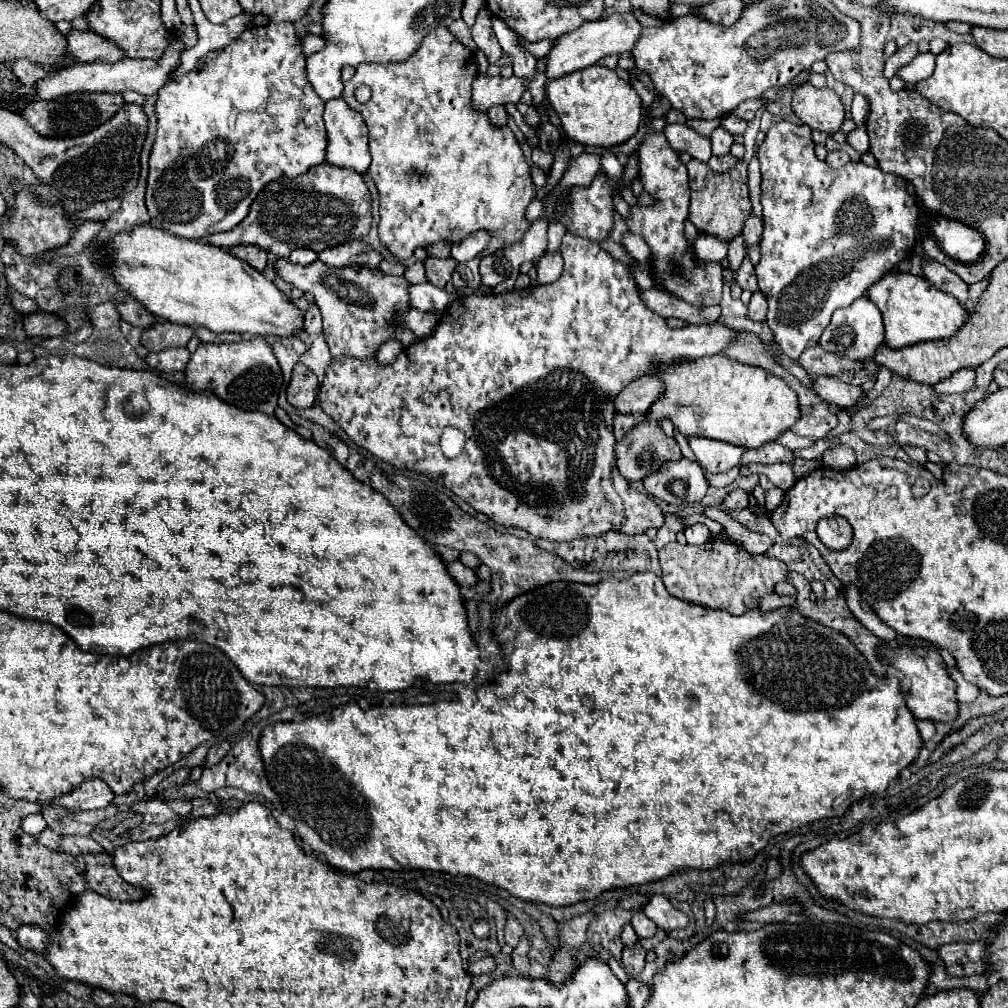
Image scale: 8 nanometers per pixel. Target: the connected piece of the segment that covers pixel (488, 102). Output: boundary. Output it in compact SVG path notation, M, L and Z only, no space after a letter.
M481 74L475 82L473 82L473 102L475 108L481 110L489 110L493 104L517 104L521 100L521 94L527 90L525 84L529 80L525 78L503 78L503 76L489 76L489 74Z

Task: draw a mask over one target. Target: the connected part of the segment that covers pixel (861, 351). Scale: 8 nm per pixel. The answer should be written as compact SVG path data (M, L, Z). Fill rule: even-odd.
M863 296L857 298L853 304L849 304L847 308L835 310L819 344L829 352L837 352L851 360L863 360L869 372L877 372L877 366L873 364L873 352L877 350L877 346L883 344L883 320L879 308L867 296Z

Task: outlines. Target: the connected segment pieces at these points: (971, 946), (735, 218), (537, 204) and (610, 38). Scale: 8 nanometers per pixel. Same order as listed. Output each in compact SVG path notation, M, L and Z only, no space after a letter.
M985 940L975 942L957 942L945 944L939 948L941 960L945 960L945 968L951 976L971 976L985 972Z
M691 160L689 170L689 188L691 188L691 206L689 220L695 224L699 234L713 234L725 242L731 242L741 234L745 220L751 216L751 200L747 186L747 162L739 162L731 172L717 174L705 162Z
M535 198L535 200L531 200L531 204L529 204L529 208L525 210L525 218L529 220L529 222L533 222L533 220L537 220L541 214L543 214L543 202L545 200L539 200L539 198Z
M632 11L614 13L608 18L599 18L595 22L585 22L583 26L579 26L571 34L557 38L553 50L547 56L549 64L547 64L545 73L548 82L555 80L555 78L561 78L565 74L577 72L581 68L587 68L591 64L597 64L603 56L629 52L633 48L633 44L639 40L641 30L642 28Z

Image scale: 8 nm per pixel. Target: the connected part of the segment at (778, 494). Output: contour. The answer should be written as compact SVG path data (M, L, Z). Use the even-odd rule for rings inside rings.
M774 488L765 493L765 506L768 510L774 511L781 504L784 492L779 488Z

